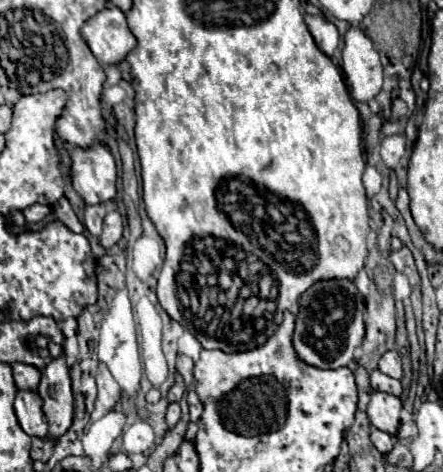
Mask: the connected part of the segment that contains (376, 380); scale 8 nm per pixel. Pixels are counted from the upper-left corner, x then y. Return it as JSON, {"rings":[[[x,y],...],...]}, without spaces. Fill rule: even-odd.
{"rings":[[[379,369],[371,371],[369,381],[371,381],[371,387],[373,387],[375,391],[385,391],[385,393],[391,393],[391,395],[397,395],[397,397],[401,395],[401,383],[399,383],[397,379],[381,373]]]}

